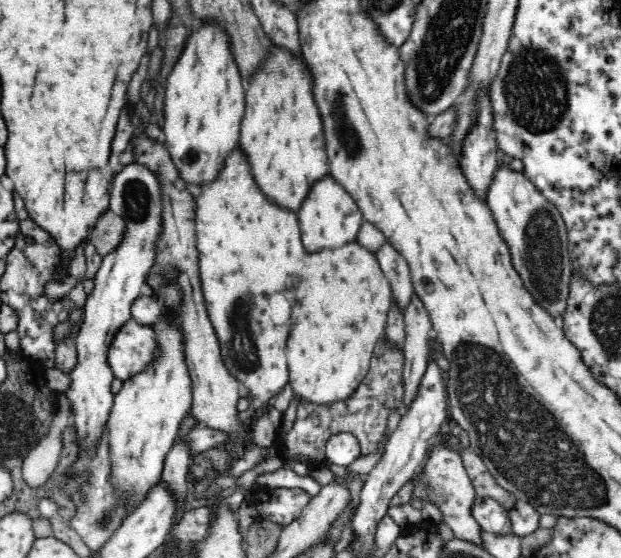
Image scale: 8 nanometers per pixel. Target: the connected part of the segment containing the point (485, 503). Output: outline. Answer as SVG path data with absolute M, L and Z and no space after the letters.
M477 496L474 499L473 514L484 531L498 537L512 535L513 529L512 524L510 524L510 514L495 499Z

